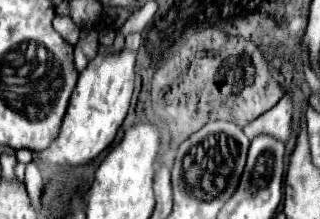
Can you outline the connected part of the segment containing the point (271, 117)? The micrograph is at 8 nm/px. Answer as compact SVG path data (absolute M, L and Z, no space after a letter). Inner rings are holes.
M284 96L274 108L270 108L268 112L264 112L256 120L252 120L244 128L244 132L250 140L260 134L268 134L268 136L274 136L274 138L286 142L292 134L292 114L294 114L292 98Z

